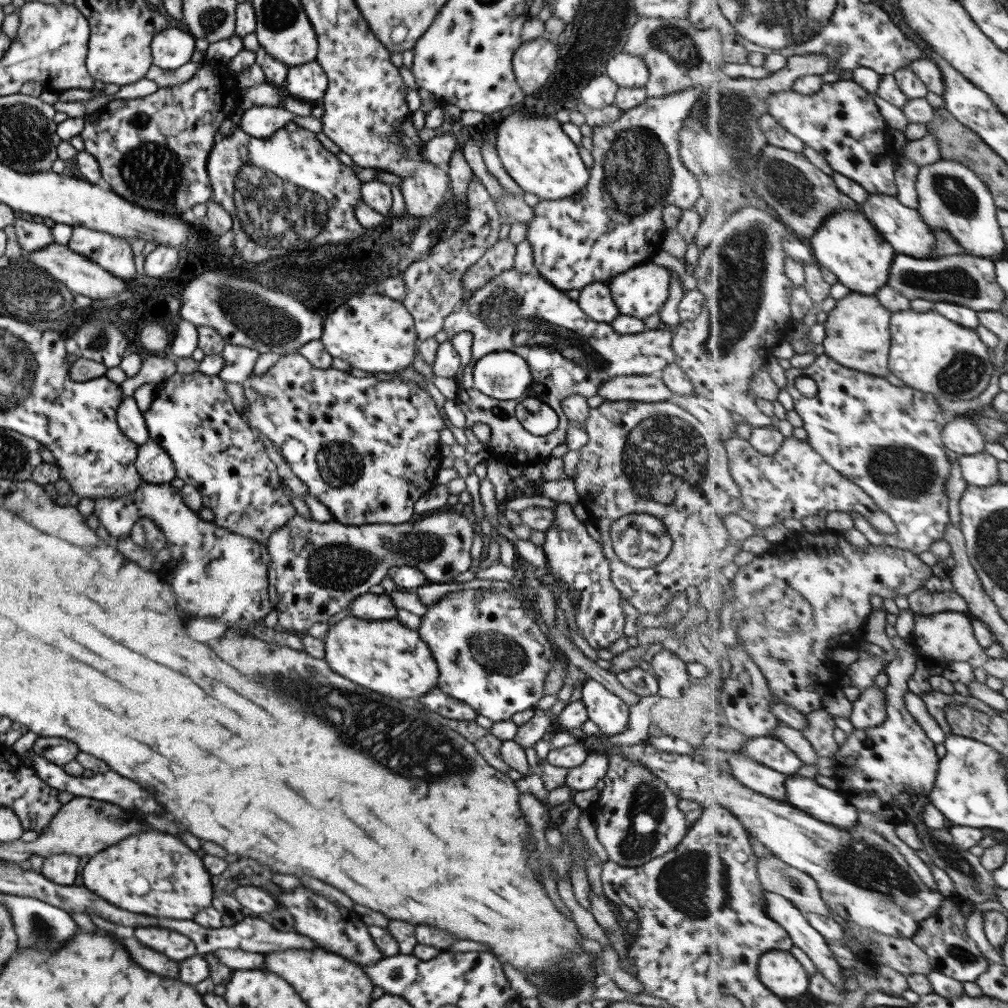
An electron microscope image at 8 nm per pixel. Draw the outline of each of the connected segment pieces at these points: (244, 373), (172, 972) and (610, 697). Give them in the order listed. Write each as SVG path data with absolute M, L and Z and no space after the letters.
M225 344L221 354L224 367L220 369L220 373L217 375L222 382L228 382L228 384L234 382L242 385L244 380L251 376L252 369L254 369L259 357L256 350L230 344Z
M124 938L124 944L130 952L130 956L146 970L160 974L160 976L170 976L170 978L178 978L178 962L166 958L164 954L158 954L146 946L142 946L140 942L136 942L134 938Z
M588 678L579 699L587 709L587 718L599 726L604 736L623 735L628 727L629 707L600 682Z

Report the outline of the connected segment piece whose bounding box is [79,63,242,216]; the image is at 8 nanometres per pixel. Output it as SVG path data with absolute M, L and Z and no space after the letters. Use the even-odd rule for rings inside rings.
M202 63L198 67L198 71L193 74L193 77L189 81L178 83L178 85L172 85L170 87L160 87L156 92L147 95L145 97L139 97L134 99L115 99L108 102L104 106L100 107L99 110L86 115L86 124L84 124L84 130L80 132L80 136L83 138L85 150L90 154L94 155L94 158L98 161L101 170L101 176L111 186L111 190L114 190L118 197L121 197L124 201L133 203L134 205L140 206L142 209L153 211L154 213L167 213L168 215L182 215L187 210L196 206L196 204L206 204L212 197L212 182L207 173L207 162L208 155L212 150L212 147L217 141L216 134L220 128L220 124L232 115L233 109L238 106L238 100L242 98L242 90L238 88L233 79L230 82L222 81L220 77L214 74L214 67L210 64ZM162 130L176 130L178 134L162 134Z

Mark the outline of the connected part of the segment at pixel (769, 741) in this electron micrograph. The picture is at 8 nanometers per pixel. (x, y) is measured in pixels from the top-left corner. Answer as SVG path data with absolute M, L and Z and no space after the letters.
M776 736L751 739L746 747L738 752L788 775L796 775L798 770L805 766L805 760Z

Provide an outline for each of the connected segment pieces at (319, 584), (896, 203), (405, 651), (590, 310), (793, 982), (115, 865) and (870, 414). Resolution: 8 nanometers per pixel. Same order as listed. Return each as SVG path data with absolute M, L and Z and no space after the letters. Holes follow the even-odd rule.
M442 509L440 513L420 521L414 519L402 524L346 525L335 520L316 522L296 513L286 525L274 531L267 540L269 601L278 615L278 625L288 632L305 632L315 622L328 620L344 610L372 586L381 584L392 566L413 566L423 572L428 583L450 583L457 574L470 568L470 546L474 542L474 521L462 514Z
M871 194L871 200L862 210L869 216L878 231L885 236L895 248L898 254L914 256L920 259L937 259L935 252L938 249L937 234L923 220L918 209L905 206L897 197L884 194Z
M349 614L335 624L329 625L328 633L324 638L324 646L326 646L326 655L323 659L328 666L336 674L368 690L390 694L392 698L416 699L416 696L423 696L437 687L439 670L428 644L420 638L417 630L410 630L408 626L402 626L396 620L370 620Z
M594 282L579 291L577 303L594 322L611 323L620 314L608 282Z
M776 949L762 957L762 981L784 999L804 996L810 990L811 976L792 951Z
M142 832L89 858L82 870L83 886L112 906L128 912L192 920L200 908L212 904L212 884L202 858L170 834Z
M826 354L820 355L818 360L809 366L808 368L794 368L792 367L789 371L787 371L788 376L788 384L786 388L794 395L796 400L796 411L802 416L805 424L803 428L808 432L809 439L808 441L824 458L839 470L844 476L847 476L849 479L851 478L855 484L858 484L867 494L870 494L874 500L876 500L876 504L882 508L882 510L886 510L892 518L894 518L894 522L896 522L896 526L900 528L898 533L884 533L884 531L876 528L876 525L870 521L870 519L864 517L859 512L852 512L850 514L852 518L854 518L856 522L856 528L860 529L866 536L870 539L870 542L876 546L894 546L894 548L902 548L906 550L910 550L912 552L916 552L920 554L920 552L931 552L932 546L936 544L936 542L940 542L940 540L944 540L947 536L950 522L950 496L948 496L948 480L952 478L952 468L954 468L954 464L952 464L952 458L948 456L948 446L944 442L944 432L946 430L946 425L949 424L948 417L944 414L944 408L940 406L940 402L938 402L938 396L934 393L927 393L923 390L915 389L914 387L910 387L909 385L895 386L894 384L890 384L886 377L876 376L874 374L866 374L866 372L860 372L860 370L852 370L852 368L848 368L843 364L840 364L837 360L830 358ZM802 377L810 377L814 378L816 382L818 382L818 386L820 386L820 392L818 392L818 396L816 398L810 398L808 396L804 396L800 390L798 390L798 378Z

